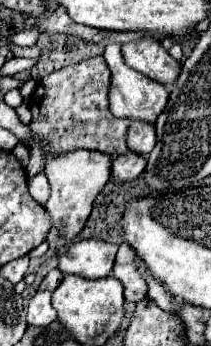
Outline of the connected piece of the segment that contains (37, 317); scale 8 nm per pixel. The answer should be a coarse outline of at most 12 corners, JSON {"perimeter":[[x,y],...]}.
{"perimeter":[[49,291],[27,305],[27,323],[45,327],[55,319]]}

